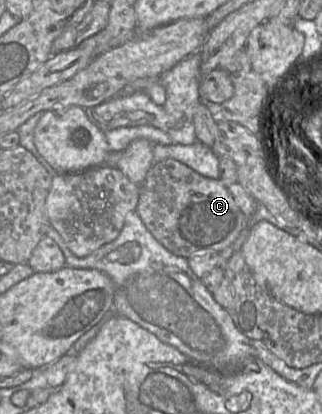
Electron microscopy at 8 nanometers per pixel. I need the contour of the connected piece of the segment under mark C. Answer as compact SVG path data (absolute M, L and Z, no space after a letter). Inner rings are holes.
M167 159L157 162L148 170L139 186L136 213L154 238L174 255L190 258L203 252L221 252L232 245L256 209L256 201L238 183L204 177L186 165Z

